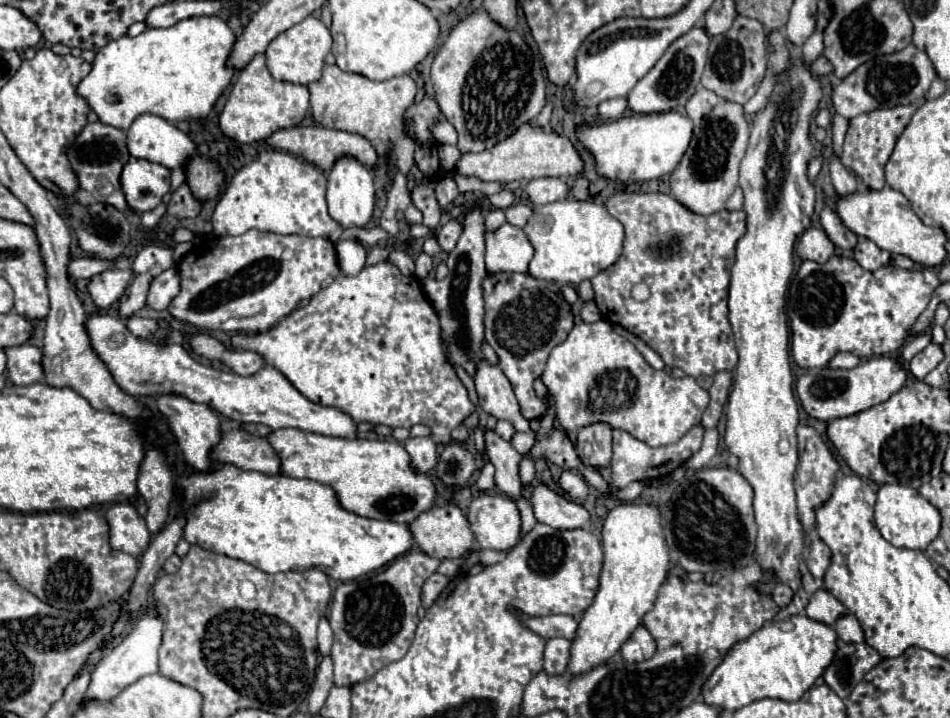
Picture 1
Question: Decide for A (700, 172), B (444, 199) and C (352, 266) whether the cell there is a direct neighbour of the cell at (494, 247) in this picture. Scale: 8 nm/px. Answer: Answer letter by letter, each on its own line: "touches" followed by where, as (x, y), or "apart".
A: apart
B: apart
C: apart

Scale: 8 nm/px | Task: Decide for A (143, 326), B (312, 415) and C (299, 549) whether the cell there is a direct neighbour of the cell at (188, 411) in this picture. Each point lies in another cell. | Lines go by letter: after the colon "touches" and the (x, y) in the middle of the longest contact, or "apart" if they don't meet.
A: apart
B: touches (192, 401)
C: touches (203, 471)

